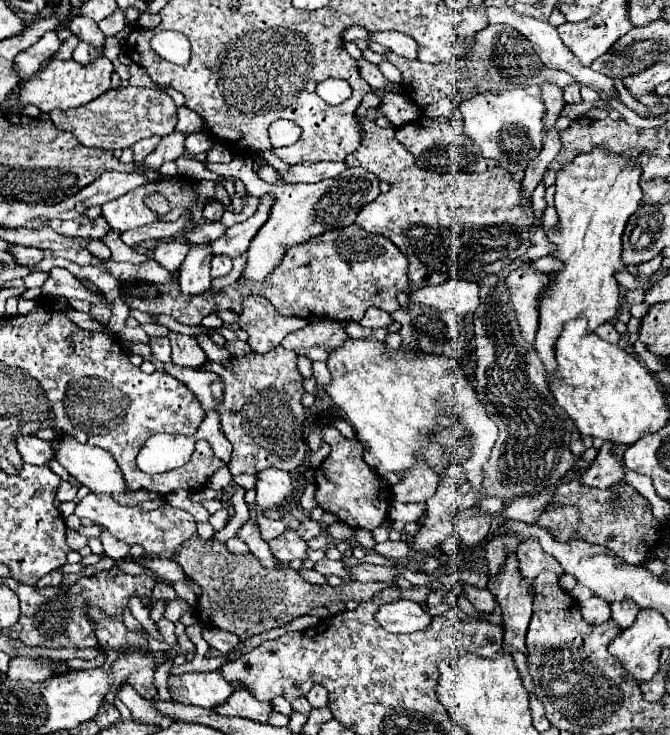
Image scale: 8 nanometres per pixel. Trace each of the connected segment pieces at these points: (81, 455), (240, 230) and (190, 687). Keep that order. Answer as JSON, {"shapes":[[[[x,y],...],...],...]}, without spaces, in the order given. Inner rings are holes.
{"shapes":[[[[62,435],[56,445],[56,461],[66,467],[66,471],[86,485],[92,493],[128,493],[124,475],[118,469],[114,457],[100,447],[90,447],[68,439]]],[[[262,195],[258,211],[250,219],[230,227],[226,231],[226,235],[222,235],[218,241],[210,243],[212,255],[228,255],[234,259],[234,257],[240,257],[242,253],[246,253],[252,237],[266,223],[268,213],[270,213],[270,205],[272,205],[272,195]]],[[[220,671],[172,675],[168,679],[168,689],[174,701],[198,707],[218,707],[234,693],[234,687],[230,687]]]]}

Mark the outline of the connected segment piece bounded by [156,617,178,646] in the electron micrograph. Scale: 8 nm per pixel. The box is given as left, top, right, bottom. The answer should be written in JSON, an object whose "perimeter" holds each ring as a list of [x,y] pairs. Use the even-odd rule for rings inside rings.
{"perimeter":[[[164,617],[164,619],[160,619],[156,625],[158,625],[158,629],[162,631],[165,643],[169,644],[170,646],[178,645],[178,641],[175,635],[175,624],[172,623],[172,621],[168,621],[168,619]]]}

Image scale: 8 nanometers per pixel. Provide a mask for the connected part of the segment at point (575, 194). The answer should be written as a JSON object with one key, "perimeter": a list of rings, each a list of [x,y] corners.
{"perimeter":[[[594,149],[592,153],[582,153],[574,157],[574,161],[566,163],[564,169],[556,177],[556,195],[554,195],[554,207],[558,213],[558,225],[548,231],[548,241],[556,245],[556,249],[550,253],[554,259],[562,261],[560,271],[552,271],[548,287],[538,297],[538,333],[534,341],[534,349],[544,363],[546,375],[550,377],[556,369],[556,355],[554,345],[564,329],[564,325],[572,319],[584,317],[588,319],[588,331],[598,329],[602,323],[608,323],[618,313],[618,301],[620,301],[620,287],[616,281],[616,273],[624,269],[622,265],[622,231],[626,227],[626,221],[630,215],[640,207],[642,203],[642,189],[640,189],[640,169],[630,167],[630,157],[640,155],[638,151],[632,151],[628,155],[616,155],[616,153],[604,153],[602,149]]]}

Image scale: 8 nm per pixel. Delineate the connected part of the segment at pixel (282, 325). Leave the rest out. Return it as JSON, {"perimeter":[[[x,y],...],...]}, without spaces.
{"perimeter":[[[250,295],[246,297],[244,311],[238,317],[240,327],[248,333],[248,345],[254,353],[266,353],[280,345],[280,341],[296,331],[302,329],[308,319],[302,317],[284,317],[280,315],[266,297]]]}

